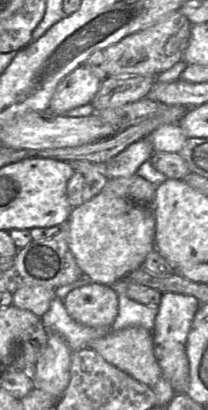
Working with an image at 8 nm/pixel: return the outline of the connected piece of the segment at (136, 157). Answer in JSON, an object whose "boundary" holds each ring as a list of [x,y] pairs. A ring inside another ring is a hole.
{"boundary":[[[147,137],[139,139],[104,164],[105,176],[107,179],[131,177],[144,161],[150,160],[153,152],[153,146]]]}

